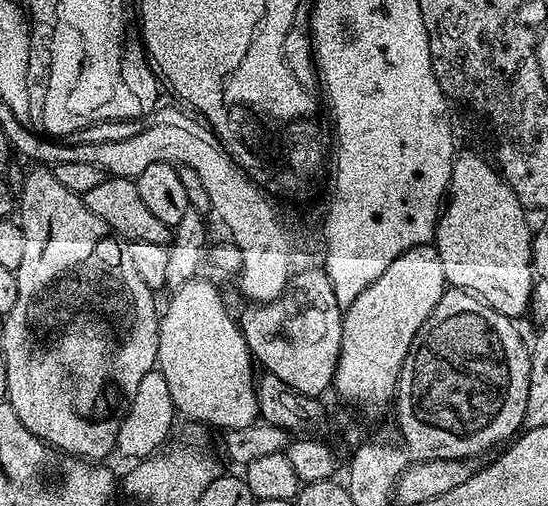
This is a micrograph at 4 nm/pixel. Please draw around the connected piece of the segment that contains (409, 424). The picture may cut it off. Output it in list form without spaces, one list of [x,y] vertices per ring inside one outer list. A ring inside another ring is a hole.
[[[447,288],[442,293],[440,304],[432,308],[420,332],[416,332],[408,356],[404,356],[392,403],[392,414],[394,410],[402,442],[410,449],[411,459],[478,458],[493,446],[509,443],[523,429],[528,404],[531,347],[518,335],[514,326],[517,325],[511,319],[466,290]]]

